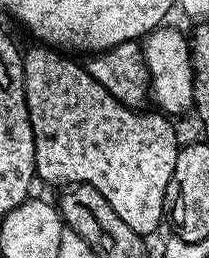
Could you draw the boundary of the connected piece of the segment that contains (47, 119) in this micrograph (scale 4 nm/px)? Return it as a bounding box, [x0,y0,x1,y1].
[22,46,181,237]

